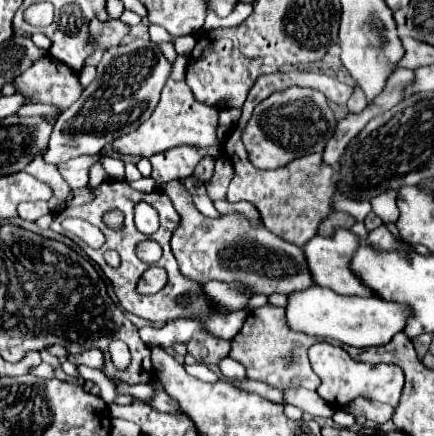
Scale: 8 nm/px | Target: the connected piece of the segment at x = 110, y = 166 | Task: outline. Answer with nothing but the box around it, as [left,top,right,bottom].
[100,156,124,180]

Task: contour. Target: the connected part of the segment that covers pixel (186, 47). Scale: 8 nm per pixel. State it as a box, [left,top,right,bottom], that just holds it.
[173,36,197,56]

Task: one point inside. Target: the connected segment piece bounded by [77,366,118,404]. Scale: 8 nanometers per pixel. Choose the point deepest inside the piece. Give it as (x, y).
(108, 392)

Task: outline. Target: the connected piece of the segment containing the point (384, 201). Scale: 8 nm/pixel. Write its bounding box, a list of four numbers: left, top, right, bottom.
[370,190,398,222]

